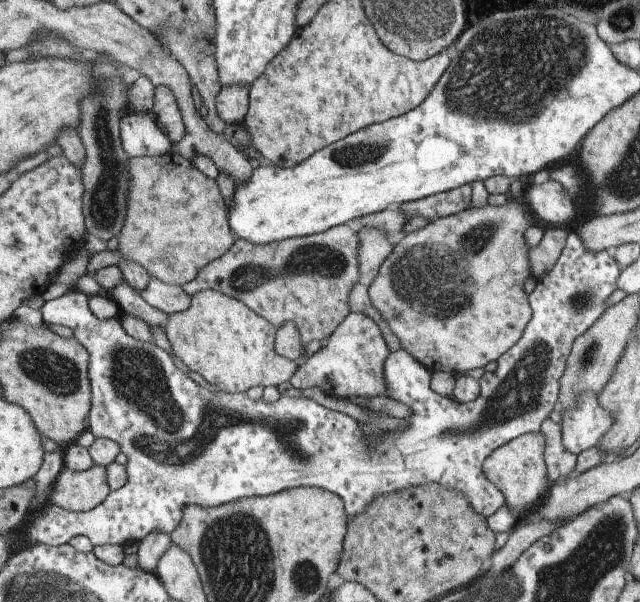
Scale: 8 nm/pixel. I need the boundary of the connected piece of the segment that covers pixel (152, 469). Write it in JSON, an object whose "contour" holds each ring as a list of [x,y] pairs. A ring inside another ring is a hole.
{"contour":[[[574,231],[567,233],[565,238],[564,246],[556,259],[556,262],[549,268],[549,271],[544,274],[541,278],[537,279],[537,282],[533,290],[527,294],[527,301],[531,308],[531,317],[528,324],[524,327],[520,340],[515,345],[512,345],[503,355],[500,355],[496,359],[496,369],[494,371],[485,371],[480,378],[477,379],[478,383],[478,396],[467,403],[459,403],[454,400],[452,396],[443,397],[429,387],[429,377],[431,372],[422,364],[419,363],[415,358],[412,358],[408,352],[404,349],[398,349],[394,352],[389,352],[388,356],[383,362],[383,377],[385,378],[385,385],[387,386],[387,396],[395,401],[400,401],[402,404],[409,406],[413,412],[406,420],[408,420],[408,428],[403,432],[390,432],[380,431],[374,433],[372,437],[368,433],[365,433],[365,429],[362,430],[362,425],[355,419],[337,411],[332,411],[324,406],[317,404],[312,399],[305,397],[292,397],[288,396],[280,397],[276,402],[272,404],[266,404],[259,398],[256,401],[249,400],[246,397],[246,393],[219,393],[210,392],[206,388],[199,386],[196,382],[192,381],[184,371],[181,370],[174,360],[159,347],[156,347],[154,343],[147,343],[136,340],[128,333],[124,332],[124,329],[120,326],[118,318],[116,319],[99,319],[96,318],[88,308],[87,295],[78,290],[72,289],[67,293],[61,294],[59,297],[48,299],[44,301],[42,307],[39,308],[41,312],[41,318],[46,325],[60,325],[66,326],[72,331],[72,337],[74,337],[87,352],[87,379],[89,384],[89,391],[91,392],[89,414],[87,421],[87,428],[93,434],[94,437],[100,437],[105,439],[113,440],[119,446],[119,452],[122,452],[127,458],[125,463],[125,471],[127,474],[126,482],[115,491],[108,493],[108,496],[104,498],[98,506],[91,508],[89,511],[69,511],[65,508],[46,504],[40,511],[36,513],[26,512],[25,516],[21,519],[21,522],[16,526],[16,532],[19,538],[26,538],[29,541],[36,541],[50,546],[66,545],[68,539],[72,537],[82,535],[88,538],[91,545],[116,545],[124,546],[130,541],[139,542],[140,539],[144,538],[146,534],[152,531],[162,531],[167,535],[176,528],[176,525],[180,522],[182,511],[184,507],[188,505],[196,505],[204,508],[216,508],[223,504],[238,500],[242,497],[263,497],[266,495],[273,495],[277,492],[288,490],[294,487],[318,487],[334,494],[337,494],[343,502],[343,509],[348,518],[354,518],[357,515],[361,515],[367,510],[369,504],[377,497],[383,495],[391,495],[398,491],[404,491],[410,487],[417,487],[420,485],[436,483],[441,487],[448,489],[449,491],[459,492],[465,496],[469,507],[483,519],[488,518],[491,514],[494,514],[500,506],[503,505],[503,492],[495,485],[489,482],[483,473],[483,462],[484,459],[499,446],[506,444],[509,440],[519,437],[520,435],[538,433],[540,425],[544,422],[544,419],[548,417],[548,414],[556,409],[557,398],[559,393],[559,380],[561,374],[564,374],[565,362],[570,352],[572,342],[574,339],[581,335],[585,330],[588,330],[589,326],[594,324],[594,321],[607,309],[606,300],[608,296],[612,294],[612,291],[617,288],[616,279],[619,275],[619,266],[614,260],[613,256],[610,256],[608,252],[601,250],[592,252],[584,248],[584,245],[580,242],[580,239],[576,236]]]}

